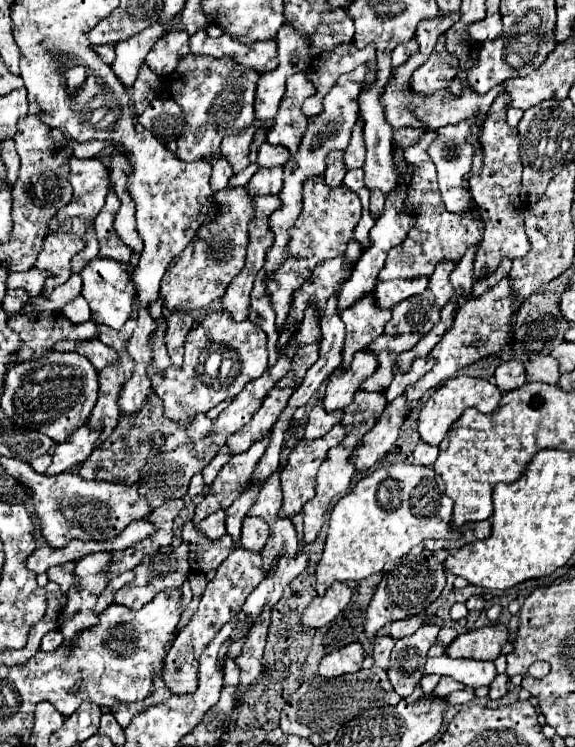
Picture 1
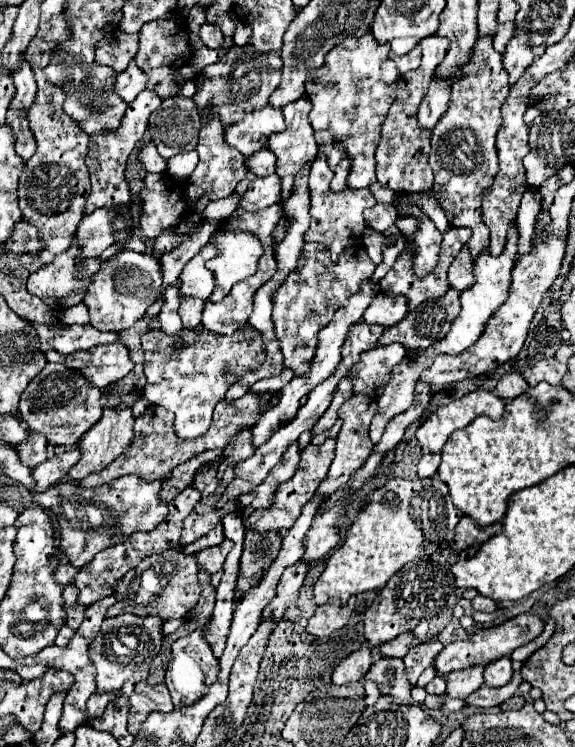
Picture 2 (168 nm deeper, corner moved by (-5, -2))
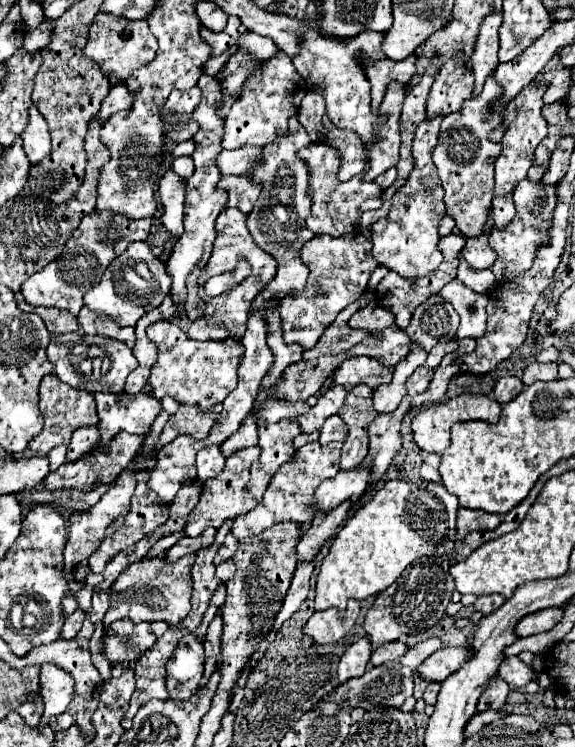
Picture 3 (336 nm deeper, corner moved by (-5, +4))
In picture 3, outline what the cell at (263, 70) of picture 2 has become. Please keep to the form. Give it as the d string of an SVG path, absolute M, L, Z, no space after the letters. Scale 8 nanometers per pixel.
M246 32L238 38L238 52L230 56L224 68L222 90L226 94L240 94L246 78L254 74L254 70L278 52L278 46L270 42L266 36L258 36L254 32Z

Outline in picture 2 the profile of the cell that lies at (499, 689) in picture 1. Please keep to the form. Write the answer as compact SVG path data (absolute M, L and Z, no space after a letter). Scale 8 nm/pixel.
M516 670L514 676L512 676L512 680L508 684L500 686L500 688L490 688L490 686L484 684L478 692L474 692L474 694L470 694L470 698L466 698L466 706L472 706L472 704L476 708L492 708L492 706L498 706L498 704L502 704L504 700L508 700L518 690L520 682L522 682L522 676Z

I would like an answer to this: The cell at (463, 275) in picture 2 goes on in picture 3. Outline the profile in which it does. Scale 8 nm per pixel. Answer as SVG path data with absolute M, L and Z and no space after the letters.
M484 232L484 234L480 234L478 238L468 238L468 240L466 240L466 246L464 246L464 250L462 250L466 262L468 262L470 266L478 268L478 270L490 268L490 266L494 264L494 260L496 260L496 254L494 254L494 250L492 250L490 244L488 244L488 236L490 236L490 234Z

